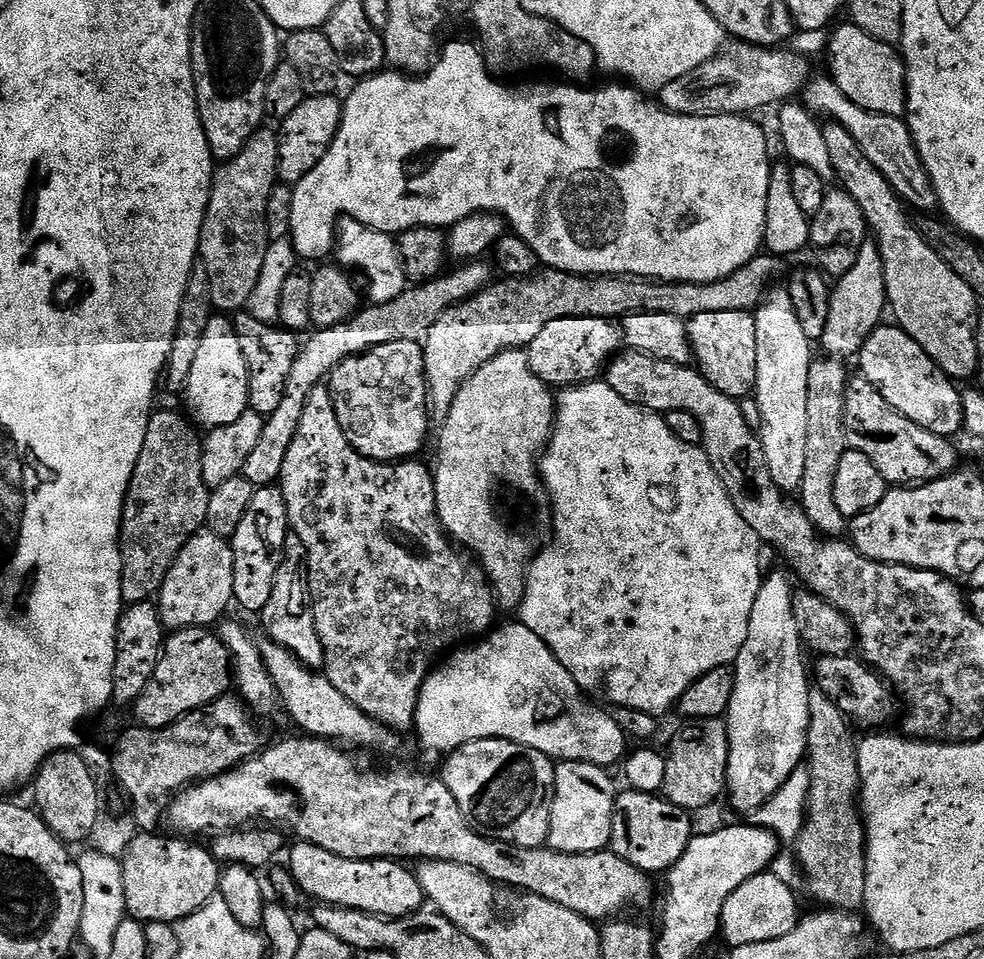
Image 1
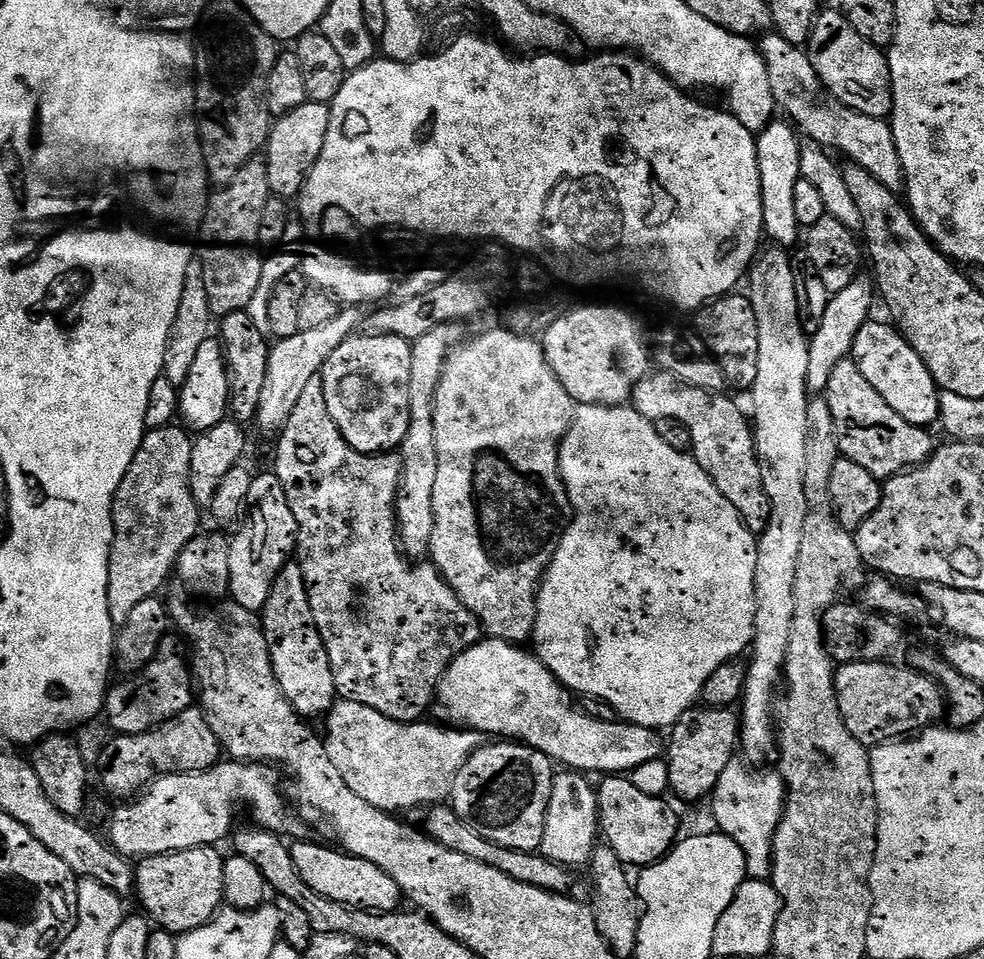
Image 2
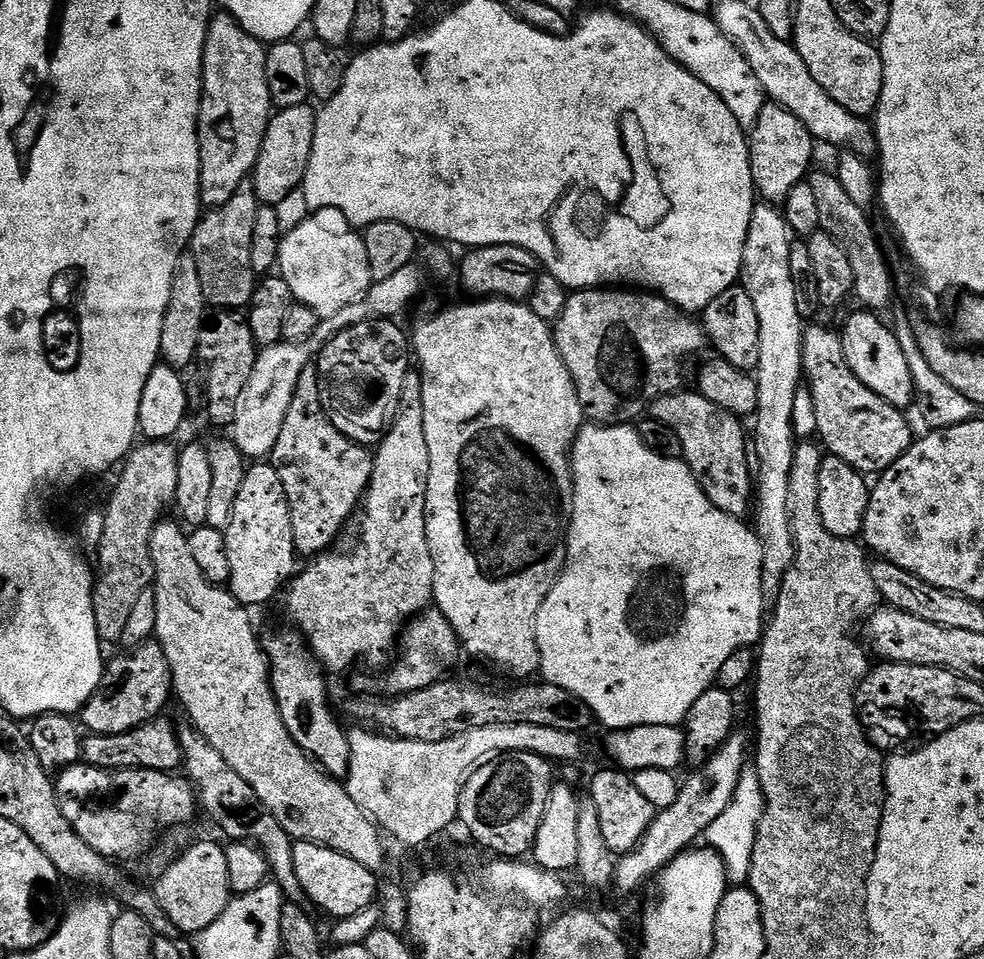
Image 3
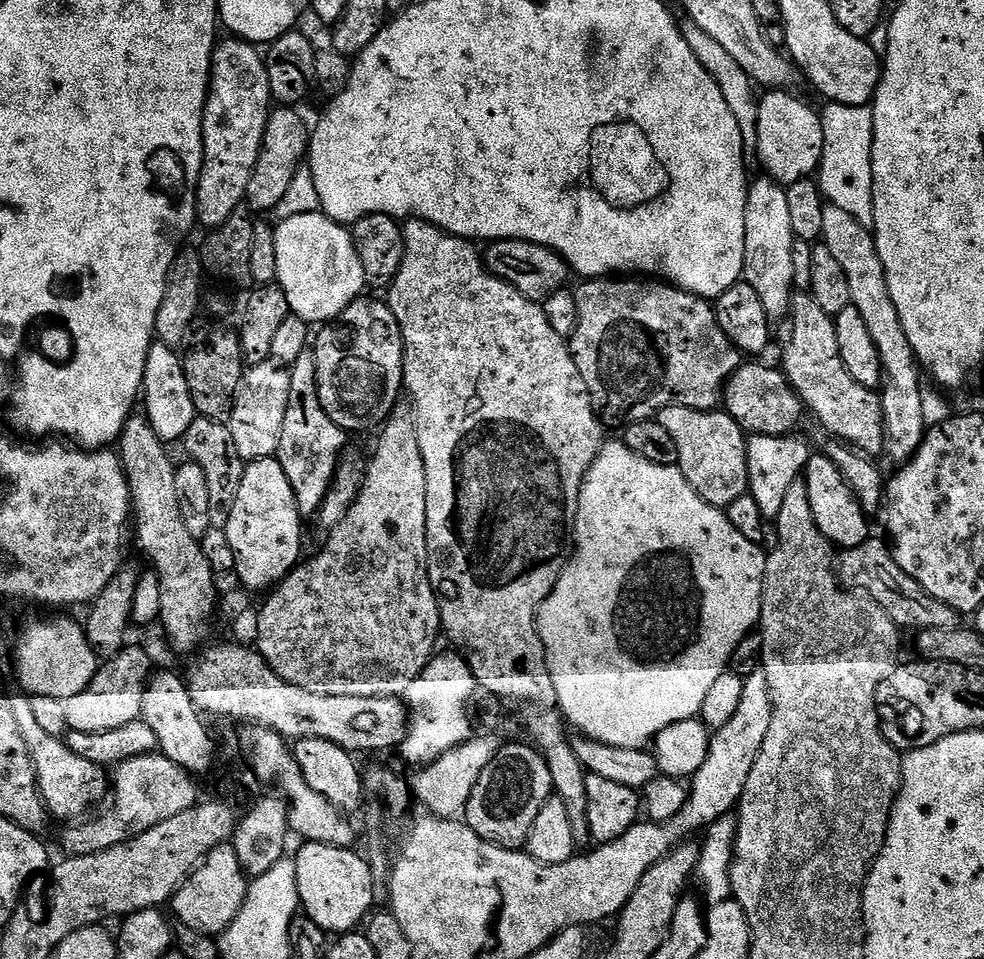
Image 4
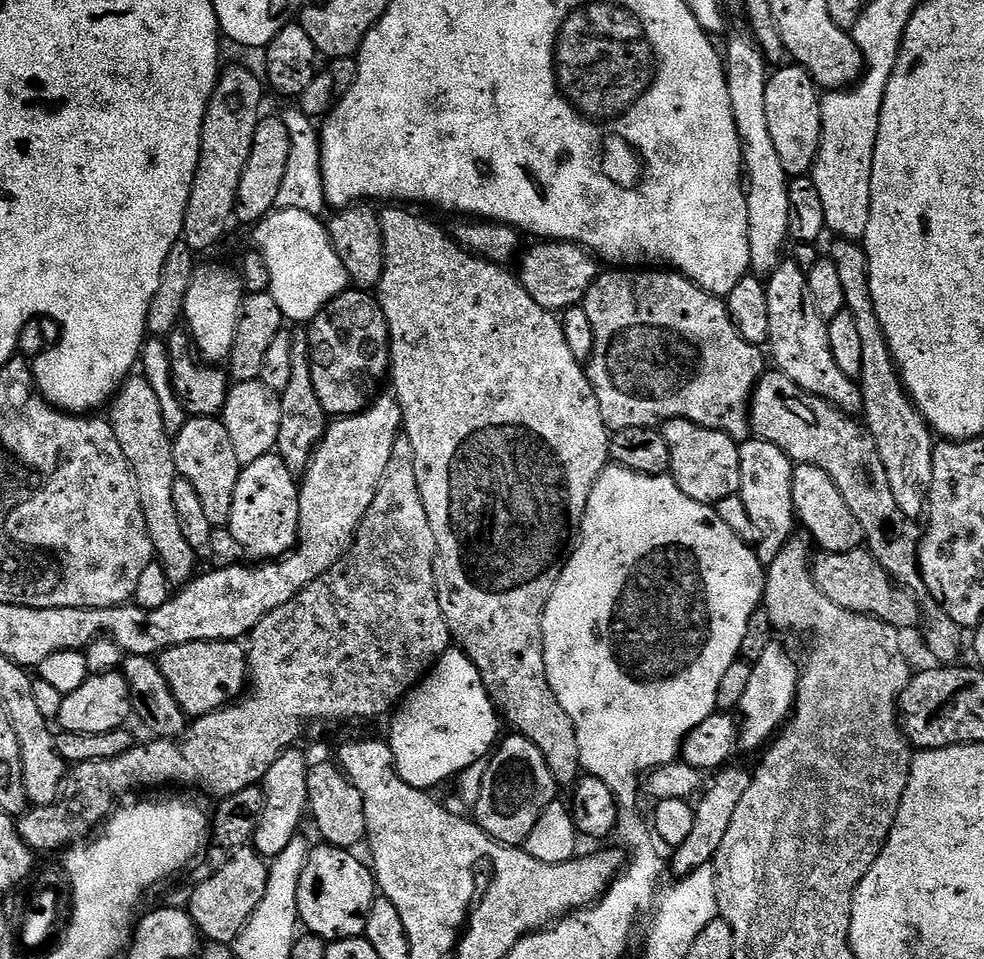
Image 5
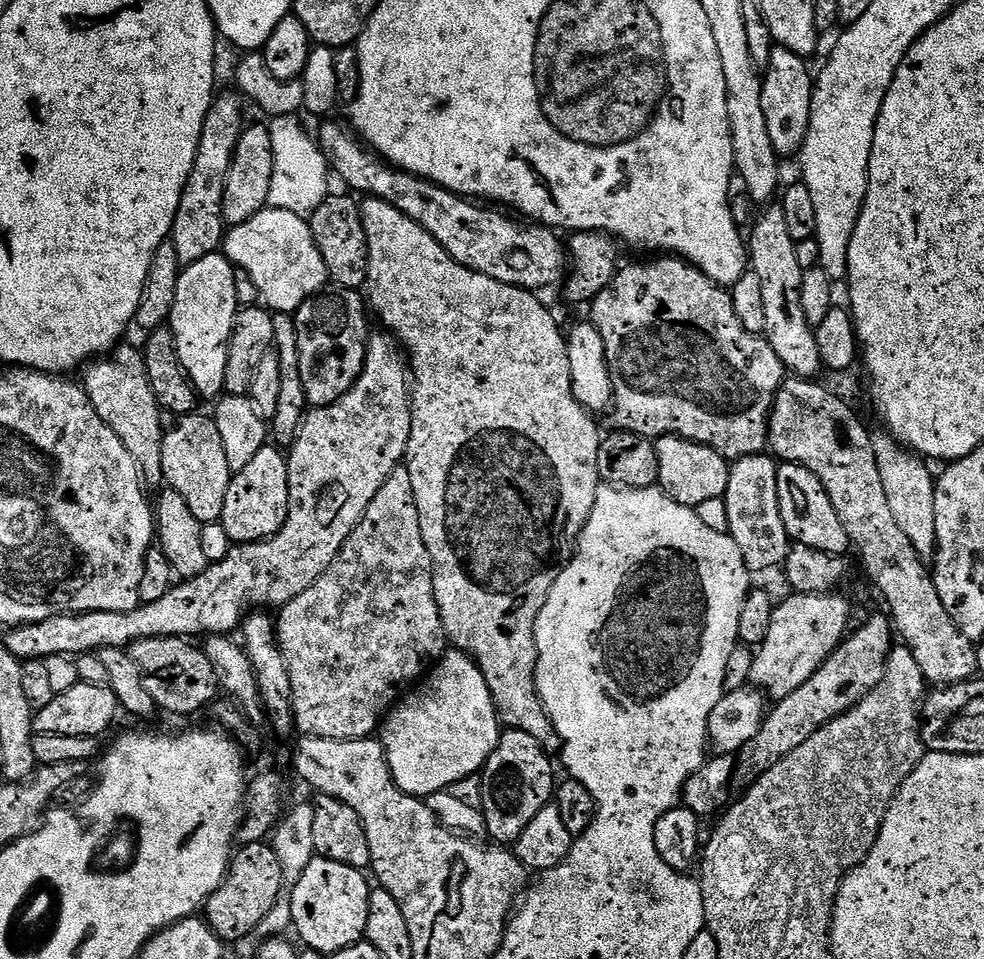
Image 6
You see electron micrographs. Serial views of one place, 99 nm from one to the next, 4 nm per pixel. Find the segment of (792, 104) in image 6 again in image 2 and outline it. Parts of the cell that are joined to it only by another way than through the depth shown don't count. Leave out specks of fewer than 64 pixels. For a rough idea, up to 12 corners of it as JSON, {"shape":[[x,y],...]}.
{"shape":[[787,119],[756,136],[764,236],[792,250],[801,137]]}

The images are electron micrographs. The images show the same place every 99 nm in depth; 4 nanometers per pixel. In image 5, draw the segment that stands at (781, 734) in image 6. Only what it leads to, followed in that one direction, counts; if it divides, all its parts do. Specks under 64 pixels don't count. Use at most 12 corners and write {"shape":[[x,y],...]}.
{"shape":[[719,769],[695,801],[694,826],[671,853],[673,877],[715,861],[752,781]]}

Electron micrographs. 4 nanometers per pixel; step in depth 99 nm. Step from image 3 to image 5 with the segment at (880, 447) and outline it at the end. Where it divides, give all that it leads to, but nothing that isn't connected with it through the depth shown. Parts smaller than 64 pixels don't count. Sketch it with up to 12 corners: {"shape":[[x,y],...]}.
{"shape":[[781,259],[766,280],[777,369],[849,414],[859,383],[838,370],[808,274]]}

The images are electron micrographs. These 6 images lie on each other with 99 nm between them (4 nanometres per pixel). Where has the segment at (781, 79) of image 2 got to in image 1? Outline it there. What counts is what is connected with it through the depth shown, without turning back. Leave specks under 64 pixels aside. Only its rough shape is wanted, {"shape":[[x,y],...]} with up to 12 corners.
{"shape":[[827,75],[802,103],[841,124],[909,209],[937,207],[907,123],[862,110]]}

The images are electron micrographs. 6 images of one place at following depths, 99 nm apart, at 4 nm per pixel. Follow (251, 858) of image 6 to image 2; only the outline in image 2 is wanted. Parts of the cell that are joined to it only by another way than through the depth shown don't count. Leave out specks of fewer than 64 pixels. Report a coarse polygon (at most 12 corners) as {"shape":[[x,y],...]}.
{"shape":[[213,846],[135,865],[153,925],[183,934],[225,903]]}

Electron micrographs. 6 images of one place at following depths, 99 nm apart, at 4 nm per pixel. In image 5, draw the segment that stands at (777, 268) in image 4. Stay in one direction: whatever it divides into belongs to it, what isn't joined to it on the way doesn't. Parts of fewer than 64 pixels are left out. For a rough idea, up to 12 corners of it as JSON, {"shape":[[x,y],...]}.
{"shape":[[747,35],[722,59],[744,155],[751,271],[789,243],[790,178],[766,122],[770,68]]}

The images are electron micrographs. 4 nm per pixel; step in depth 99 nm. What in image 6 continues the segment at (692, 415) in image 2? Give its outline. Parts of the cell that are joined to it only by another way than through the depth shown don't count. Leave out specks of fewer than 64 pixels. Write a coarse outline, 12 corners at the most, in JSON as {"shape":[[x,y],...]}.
{"shape":[[661,436],[658,487],[695,509],[724,499],[730,464],[718,450]]}

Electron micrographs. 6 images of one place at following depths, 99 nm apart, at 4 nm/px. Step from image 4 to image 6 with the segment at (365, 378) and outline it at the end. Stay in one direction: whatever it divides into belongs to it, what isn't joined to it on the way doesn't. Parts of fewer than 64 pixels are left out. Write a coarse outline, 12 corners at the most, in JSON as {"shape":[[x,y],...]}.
{"shape":[[336,286],[294,313],[305,401],[325,408],[362,374],[365,297]]}

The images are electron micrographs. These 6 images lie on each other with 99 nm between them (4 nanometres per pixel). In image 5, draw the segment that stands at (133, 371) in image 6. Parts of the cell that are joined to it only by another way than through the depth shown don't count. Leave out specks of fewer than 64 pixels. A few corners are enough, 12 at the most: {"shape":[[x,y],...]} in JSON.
{"shape":[[143,374],[106,419],[126,454],[155,559],[169,583],[197,571],[174,510],[173,437]]}

